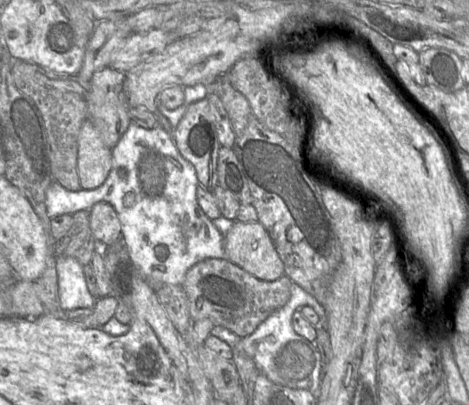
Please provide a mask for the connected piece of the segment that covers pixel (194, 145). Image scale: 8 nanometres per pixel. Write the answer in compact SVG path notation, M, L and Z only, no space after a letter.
M210 89L205 98L188 105L178 125L169 133L180 154L195 167L199 184L212 191L218 185L219 150L222 146L233 148L236 141L229 115L218 94Z

